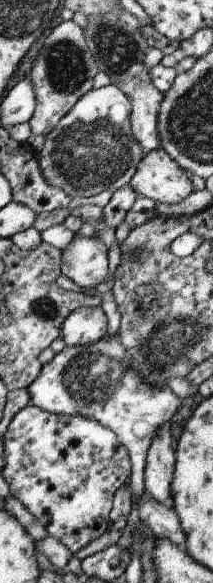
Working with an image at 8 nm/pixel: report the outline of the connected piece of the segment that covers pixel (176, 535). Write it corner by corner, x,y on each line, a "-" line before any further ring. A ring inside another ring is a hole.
145,491
139,503
139,517
151,528
153,537
168,538
182,548
186,542
185,532
180,526
178,515
173,509
167,508
161,502
153,499

